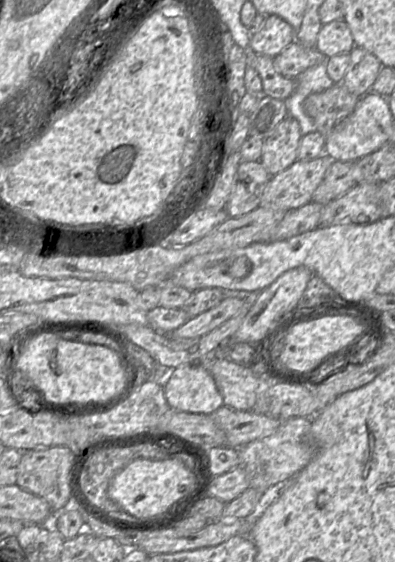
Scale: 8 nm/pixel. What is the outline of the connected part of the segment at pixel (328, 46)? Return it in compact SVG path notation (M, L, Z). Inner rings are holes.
M344 19L322 25L318 33L316 48L326 58L350 53L354 47L353 36Z

